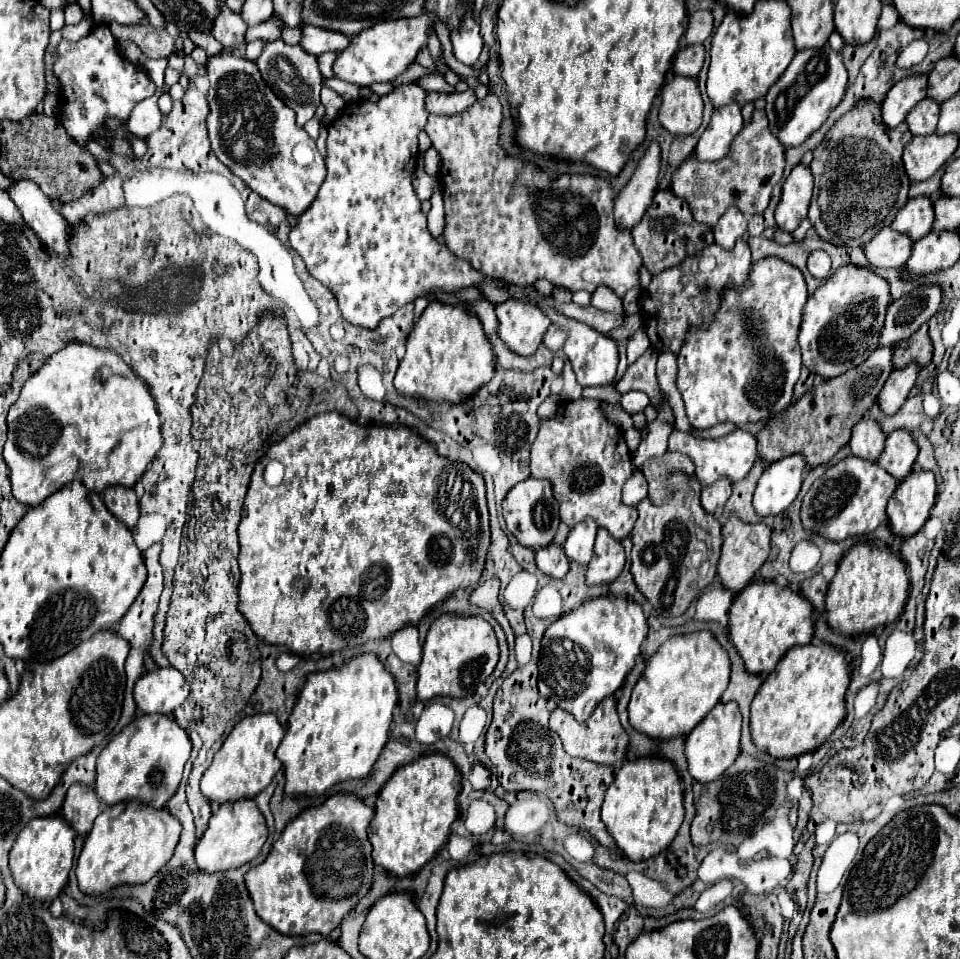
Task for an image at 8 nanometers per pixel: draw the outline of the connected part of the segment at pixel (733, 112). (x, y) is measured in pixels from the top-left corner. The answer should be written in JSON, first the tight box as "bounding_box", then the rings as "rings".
{"bounding_box":[696,103,742,161],"rings":[[[728,103],[712,113],[712,119],[696,145],[696,157],[702,161],[720,161],[728,151],[730,143],[742,129],[742,115],[736,103]]]}

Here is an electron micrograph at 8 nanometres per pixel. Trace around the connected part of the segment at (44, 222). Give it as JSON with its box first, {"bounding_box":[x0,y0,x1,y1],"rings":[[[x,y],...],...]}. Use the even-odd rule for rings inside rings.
{"bounding_box":[8,179,70,253],"rings":[[[28,179],[12,181],[8,193],[16,203],[16,207],[20,209],[24,221],[36,233],[36,237],[48,249],[56,253],[66,253],[70,227],[60,215],[60,207],[48,195],[44,195],[38,185],[34,185]]]}

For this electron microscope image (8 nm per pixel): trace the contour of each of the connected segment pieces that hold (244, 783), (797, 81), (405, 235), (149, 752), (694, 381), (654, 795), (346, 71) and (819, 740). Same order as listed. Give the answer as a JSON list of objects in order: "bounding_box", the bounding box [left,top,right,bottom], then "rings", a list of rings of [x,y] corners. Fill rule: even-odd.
[{"bounding_box":[202,713,284,803],"rings":[[[258,713],[238,721],[202,777],[204,797],[212,803],[230,803],[238,799],[252,799],[264,791],[270,785],[272,777],[282,769],[282,763],[276,757],[276,749],[282,737],[284,727],[272,713]]]},{"bounding_box":[766,45,848,147],"rings":[[[824,45],[820,49],[798,51],[788,69],[780,75],[780,79],[772,85],[766,95],[766,115],[772,133],[786,147],[802,145],[814,131],[822,127],[828,115],[842,101],[846,85],[848,73],[842,63],[842,55],[830,45]]]},{"bounding_box":[290,83,484,329],"rings":[[[404,83],[378,101],[362,99],[348,103],[326,127],[328,175],[320,193],[310,209],[300,215],[300,223],[290,231],[290,247],[298,251],[312,275],[334,291],[340,313],[358,327],[374,329],[380,319],[392,315],[420,295],[428,297],[430,291],[454,291],[466,285],[476,287],[484,279],[484,273],[472,269],[468,261],[454,257],[446,245],[430,235],[426,215],[422,213],[420,199],[412,187],[412,175],[418,161],[418,135],[428,121],[424,97],[426,91],[420,85]]]},{"bounding_box":[94,715,190,809],"rings":[[[138,715],[102,749],[96,765],[94,791],[106,805],[140,799],[150,807],[160,809],[176,793],[190,749],[190,737],[174,719],[166,715]],[[154,771],[162,773],[160,785],[150,779]]]},{"bounding_box":[678,257,808,429],"rings":[[[768,257],[752,265],[748,281],[742,287],[728,289],[724,293],[724,305],[720,305],[716,319],[708,325],[708,329],[696,329],[686,335],[678,355],[678,389],[694,429],[710,429],[722,421],[732,421],[736,427],[766,421],[776,413],[782,413],[792,403],[792,389],[802,367],[802,353],[796,335],[806,299],[808,291],[800,269],[776,257]]]},{"bounding_box":[602,759,684,861],"rings":[[[666,759],[626,761],[606,791],[602,821],[618,849],[632,861],[656,857],[676,837],[684,819],[682,785],[674,765]]]},{"bounding_box":[334,15,432,87],"rings":[[[428,15],[382,21],[380,25],[372,25],[372,29],[364,29],[352,37],[352,45],[338,53],[334,61],[334,75],[342,81],[358,83],[362,87],[370,87],[374,83],[390,83],[398,73],[404,73],[416,59],[422,45],[426,45],[426,31],[432,27],[432,19]]]},{"bounding_box":[750,643,850,759],"rings":[[[808,643],[804,647],[792,647],[776,665],[776,669],[766,677],[760,693],[756,693],[756,701],[752,701],[750,715],[750,733],[752,743],[758,751],[768,753],[776,759],[790,759],[818,749],[842,723],[846,715],[846,689],[850,683],[850,671],[846,655],[832,645],[826,643]]]}]

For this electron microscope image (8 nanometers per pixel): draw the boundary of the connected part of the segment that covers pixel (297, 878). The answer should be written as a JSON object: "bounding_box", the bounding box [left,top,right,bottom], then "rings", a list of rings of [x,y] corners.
{"bounding_box":[246,793,374,935],"rings":[[[340,793],[332,795],[320,807],[310,807],[292,819],[280,839],[272,845],[266,861],[246,873],[246,889],[252,897],[258,917],[284,935],[328,935],[332,929],[336,929],[344,915],[358,905],[358,901],[368,893],[372,885],[374,861],[370,855],[372,845],[366,837],[372,817],[374,811],[364,805],[362,799],[350,793]]]}

